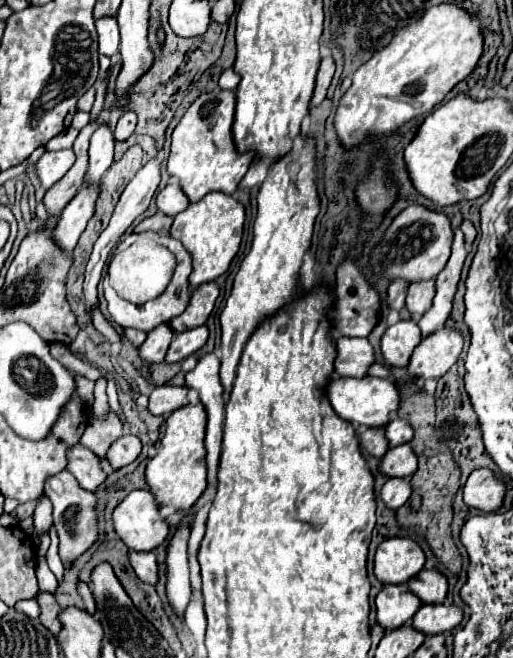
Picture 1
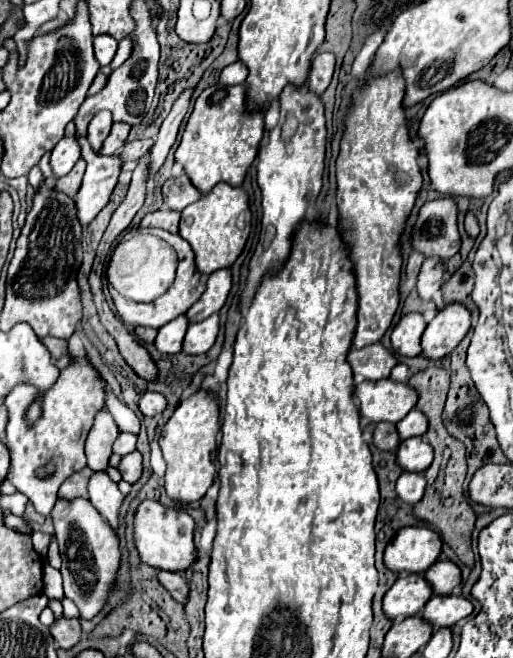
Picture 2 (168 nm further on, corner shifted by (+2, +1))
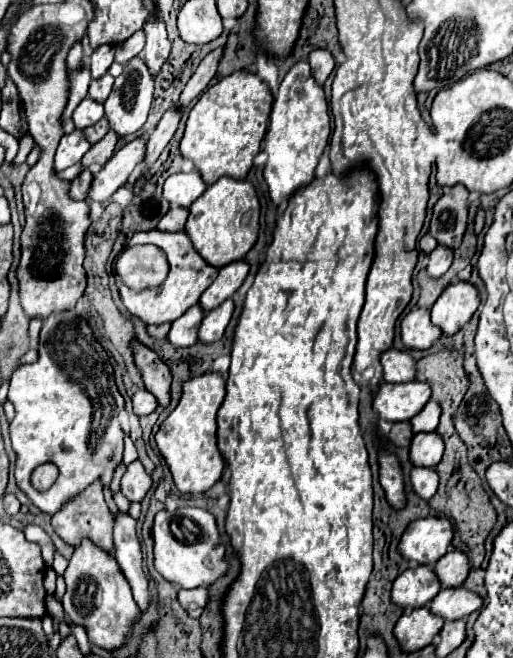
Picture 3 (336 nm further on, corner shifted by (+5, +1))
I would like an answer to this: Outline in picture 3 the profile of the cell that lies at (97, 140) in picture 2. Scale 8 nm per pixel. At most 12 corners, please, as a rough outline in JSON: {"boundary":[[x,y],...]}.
{"boundary":[[84,98],[72,114],[76,128],[94,126],[104,106]]}

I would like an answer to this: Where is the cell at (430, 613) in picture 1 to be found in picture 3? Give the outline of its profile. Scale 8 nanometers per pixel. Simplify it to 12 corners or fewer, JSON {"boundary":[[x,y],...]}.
{"boundary":[[462,586],[440,590],[430,612],[446,622],[482,606],[482,598]]}

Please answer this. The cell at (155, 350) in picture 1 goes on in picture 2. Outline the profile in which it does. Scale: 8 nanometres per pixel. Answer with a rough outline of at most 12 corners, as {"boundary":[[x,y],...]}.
{"boundary":[[187,316],[159,328],[155,346],[165,354],[181,352]]}

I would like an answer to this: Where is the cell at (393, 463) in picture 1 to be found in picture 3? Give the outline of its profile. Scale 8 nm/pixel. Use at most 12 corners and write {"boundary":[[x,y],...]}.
{"boundary":[[436,432],[416,434],[408,456],[414,466],[434,468],[444,452]]}

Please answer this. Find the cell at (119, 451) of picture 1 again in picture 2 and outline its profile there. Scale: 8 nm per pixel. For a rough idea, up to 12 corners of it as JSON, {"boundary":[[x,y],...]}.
{"boundary":[[141,454],[123,456],[119,464],[125,482],[135,484],[141,478]]}

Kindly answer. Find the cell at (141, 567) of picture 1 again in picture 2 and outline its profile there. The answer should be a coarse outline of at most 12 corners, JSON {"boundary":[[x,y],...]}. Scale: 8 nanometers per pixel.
{"boundary":[[157,570],[163,586],[179,604],[189,596],[189,582],[181,574]]}

